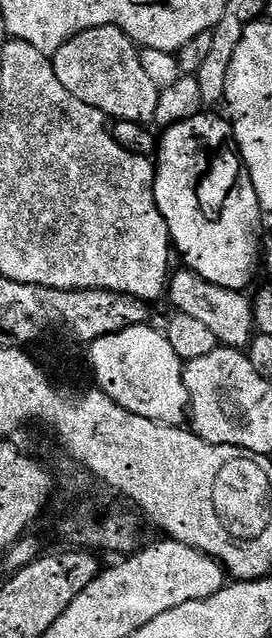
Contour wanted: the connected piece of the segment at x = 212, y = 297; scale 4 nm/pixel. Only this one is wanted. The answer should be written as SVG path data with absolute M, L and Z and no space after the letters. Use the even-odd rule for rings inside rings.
M175 270L168 280L168 300L174 306L173 310L201 321L209 331L216 333L221 346L249 348L256 331L251 300L243 292L224 289L220 285L204 281L204 277L200 277L195 271L181 270Z

